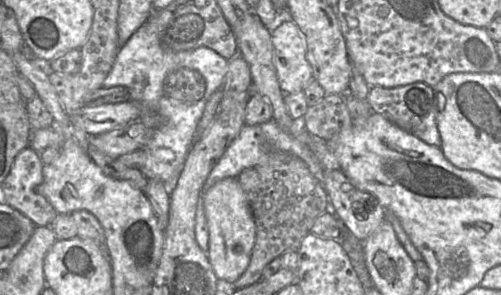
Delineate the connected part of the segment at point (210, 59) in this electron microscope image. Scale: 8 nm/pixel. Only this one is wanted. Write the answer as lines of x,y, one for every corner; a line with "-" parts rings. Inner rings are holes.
146,21
119,49
113,67
103,82
104,87
118,85
127,87
130,100
142,107
143,112
139,121
151,130
151,139
142,148
146,153
146,162
141,172
149,180
163,182
169,194
176,187
188,153
195,141
197,125
203,115
206,102
224,84
228,64
229,60
208,47
177,52
166,49
155,33
155,25
150,25
-
179,68
194,69
203,75
206,90
202,99
185,103
164,96
165,78

